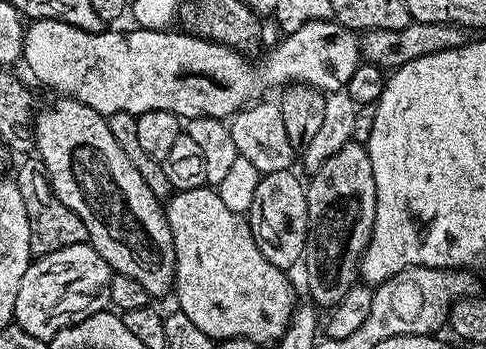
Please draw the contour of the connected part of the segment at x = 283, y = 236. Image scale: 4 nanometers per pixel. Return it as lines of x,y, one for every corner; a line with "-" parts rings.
288,170
260,175
249,211
251,233
261,254
265,254
273,266
284,270
291,270
298,260
300,263
307,247
307,189
304,181
299,181
293,173

